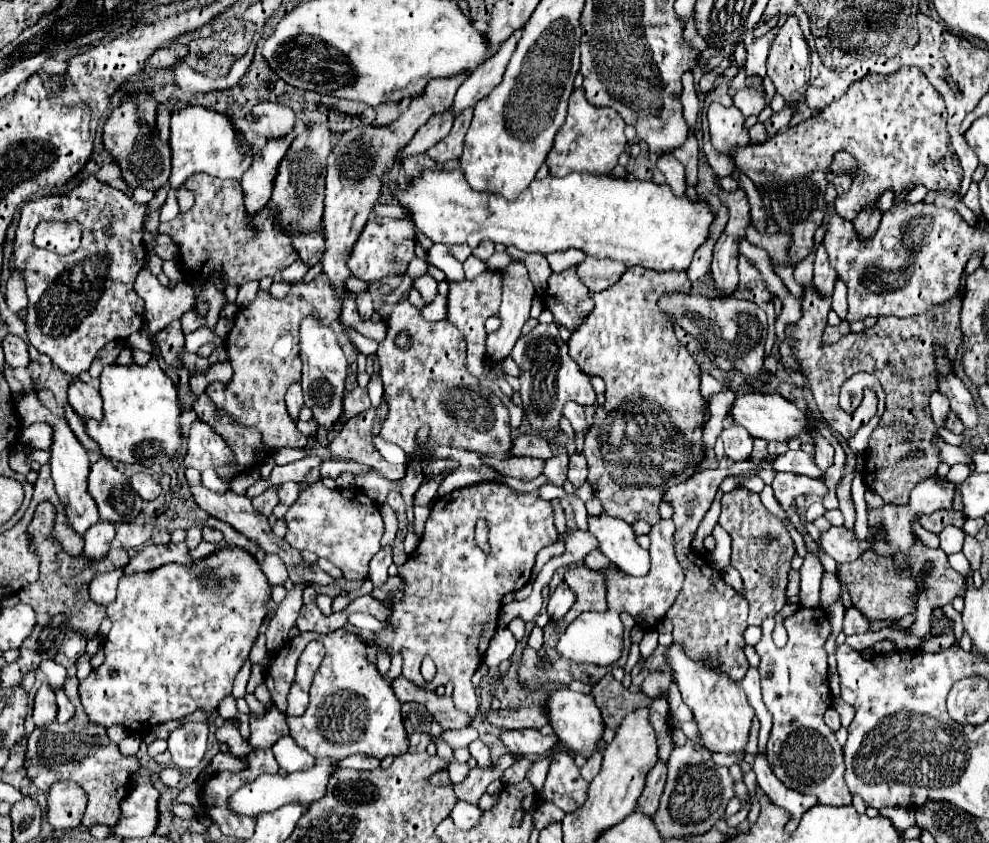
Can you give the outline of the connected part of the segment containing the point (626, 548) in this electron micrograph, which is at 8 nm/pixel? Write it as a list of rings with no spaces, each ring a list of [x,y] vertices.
[[[606,513],[588,517],[588,531],[598,539],[600,551],[630,575],[646,575],[650,569],[650,555],[636,543],[634,529]]]

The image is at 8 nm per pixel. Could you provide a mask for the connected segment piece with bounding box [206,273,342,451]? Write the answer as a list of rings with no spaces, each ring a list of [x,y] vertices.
[[[324,273],[310,283],[294,283],[286,299],[274,299],[270,293],[260,291],[252,305],[240,309],[226,340],[234,370],[232,381],[226,385],[213,382],[207,387],[206,394],[218,403],[220,409],[230,411],[236,423],[256,427],[262,433],[262,443],[270,451],[280,447],[302,449],[306,445],[306,437],[296,429],[296,423],[284,405],[288,387],[300,381],[302,375],[302,359],[298,349],[300,323],[304,317],[314,317],[318,323],[328,325],[340,317],[341,308],[338,296]]]

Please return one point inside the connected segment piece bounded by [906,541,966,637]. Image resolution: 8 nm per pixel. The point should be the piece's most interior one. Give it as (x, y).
(942, 583)

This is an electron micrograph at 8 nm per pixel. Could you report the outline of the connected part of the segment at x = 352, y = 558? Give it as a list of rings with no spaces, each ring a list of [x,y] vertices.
[[[314,483],[300,493],[294,505],[290,505],[284,517],[284,541],[298,551],[308,549],[332,561],[348,581],[364,581],[368,579],[368,563],[380,551],[380,539],[384,535],[384,523],[378,509],[378,503],[358,487],[328,489],[322,483]]]

